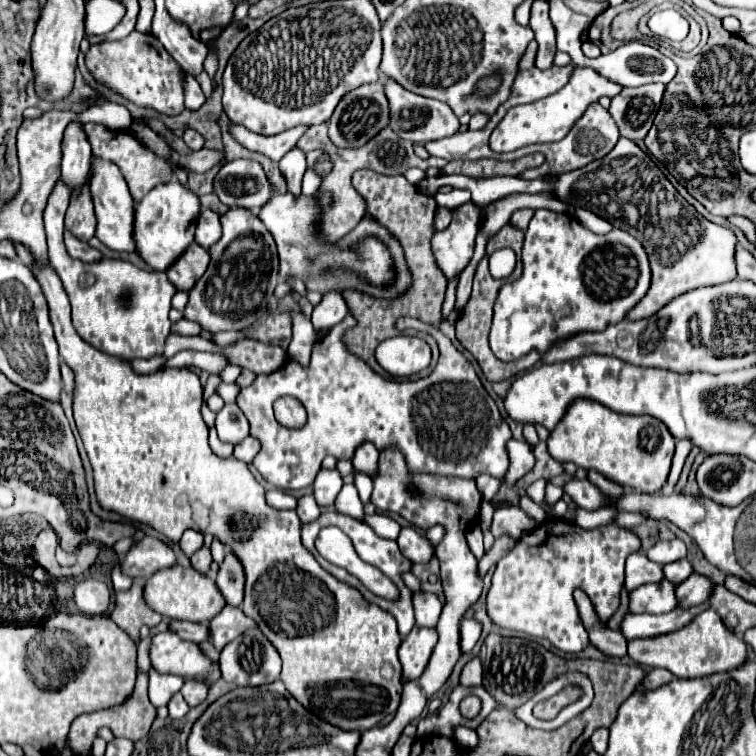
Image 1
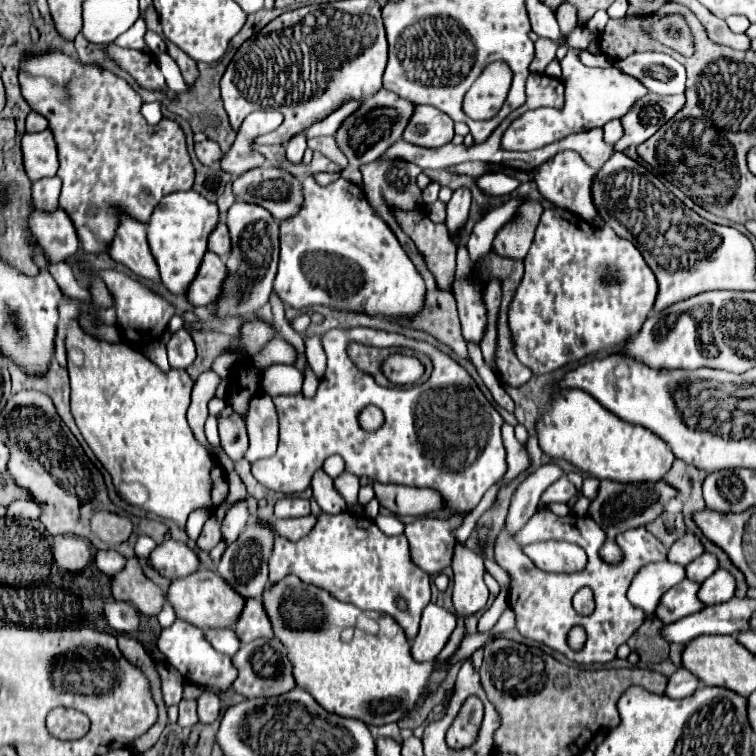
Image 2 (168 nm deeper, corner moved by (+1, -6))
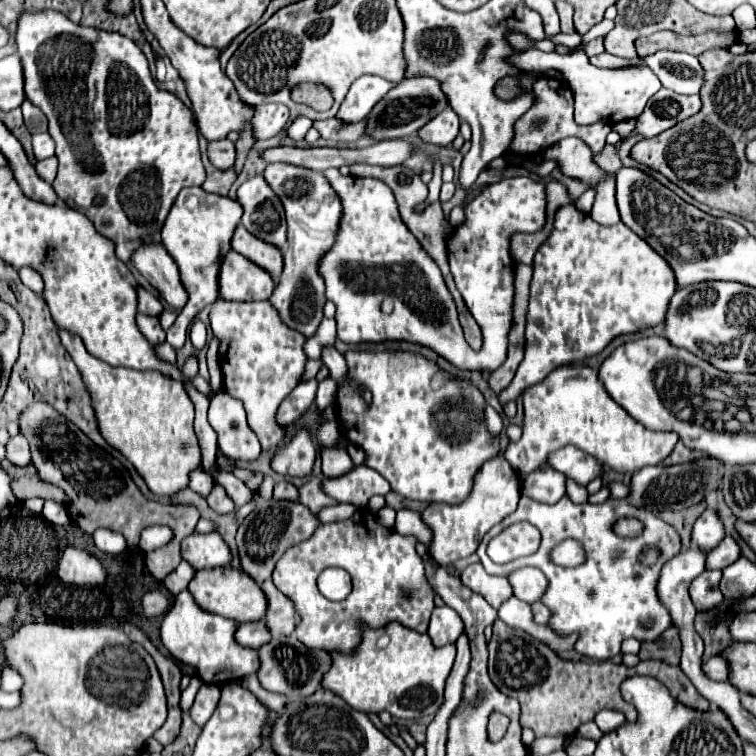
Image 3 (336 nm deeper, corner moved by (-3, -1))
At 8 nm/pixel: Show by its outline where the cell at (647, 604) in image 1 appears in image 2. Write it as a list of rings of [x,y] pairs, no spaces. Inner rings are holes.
[[[682,580],[680,584],[670,588],[662,596],[662,602],[658,606],[656,616],[664,624],[672,624],[684,616],[690,616],[692,612],[698,612],[700,608],[706,608],[704,602],[700,602],[696,596],[698,590],[700,590],[700,584],[696,584],[692,580]]]

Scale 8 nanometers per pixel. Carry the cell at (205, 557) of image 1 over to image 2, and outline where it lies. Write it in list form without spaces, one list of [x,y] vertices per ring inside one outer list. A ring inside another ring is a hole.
[[[212,512],[202,528],[202,534],[198,536],[198,546],[202,552],[210,552],[220,542],[220,538],[222,538],[222,520],[218,520],[216,514]]]

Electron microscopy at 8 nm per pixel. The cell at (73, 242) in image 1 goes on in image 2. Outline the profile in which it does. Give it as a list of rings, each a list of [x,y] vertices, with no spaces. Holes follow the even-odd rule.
[[[30,202],[28,224],[30,224],[32,236],[44,248],[50,264],[59,263],[76,254],[80,242],[72,220],[62,208],[56,208],[56,212],[40,212]]]

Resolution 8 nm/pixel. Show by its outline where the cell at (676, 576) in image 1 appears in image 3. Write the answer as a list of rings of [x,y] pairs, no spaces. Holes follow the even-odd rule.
[[[724,537],[718,547],[708,551],[708,555],[706,555],[706,569],[724,569],[732,561],[736,561],[736,557],[740,557],[738,545],[734,543],[732,537]]]

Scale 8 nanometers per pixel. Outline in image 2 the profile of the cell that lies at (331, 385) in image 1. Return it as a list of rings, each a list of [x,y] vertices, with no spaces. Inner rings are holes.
[[[352,328],[352,330],[330,330],[322,336],[322,346],[328,356],[328,368],[324,378],[320,380],[322,386],[318,386],[318,392],[314,398],[300,396],[276,396],[274,404],[278,408],[280,418],[280,442],[278,450],[272,458],[256,460],[252,464],[254,478],[282,494],[300,494],[310,486],[312,474],[322,468],[324,460],[332,454],[340,454],[346,462],[346,470],[356,476],[368,476],[370,480],[384,482],[384,484],[402,484],[402,486],[414,486],[414,488],[432,488],[438,490],[446,508],[470,512],[478,506],[484,492],[496,484],[508,470],[506,464],[506,450],[500,438],[500,426],[502,416],[494,410],[494,406],[484,398],[484,394],[478,390],[476,382],[470,378],[470,374],[456,364],[450,356],[442,354],[428,342],[418,342],[412,338],[404,338],[402,334],[388,334],[380,330],[370,328]],[[358,342],[364,346],[378,348],[392,348],[396,342],[404,342],[406,348],[414,348],[414,352],[422,352],[432,360],[432,374],[430,378],[414,388],[382,388],[374,382],[374,378],[366,372],[360,372],[354,362],[348,358],[348,344]],[[364,406],[378,406],[384,412],[386,422],[376,432],[366,432],[358,426],[358,412]]]

